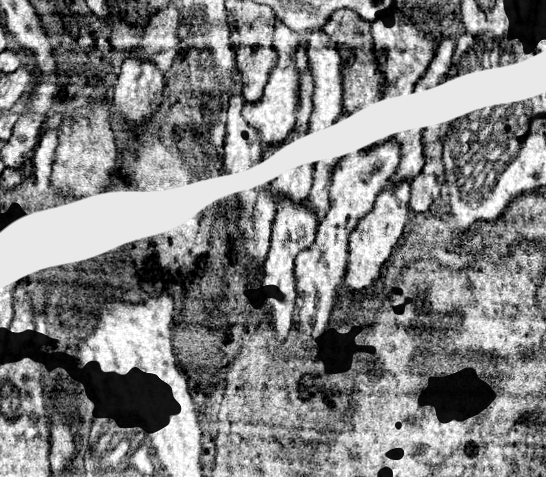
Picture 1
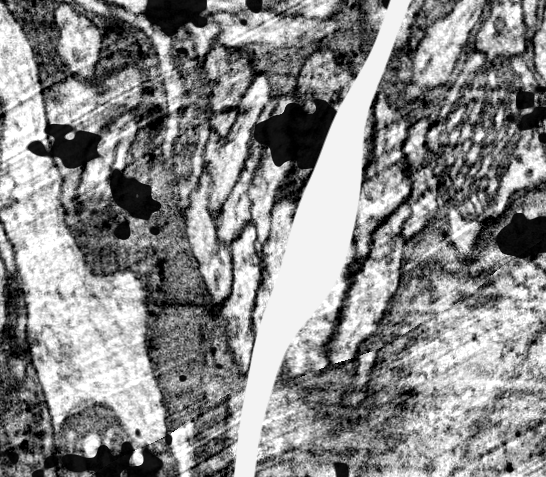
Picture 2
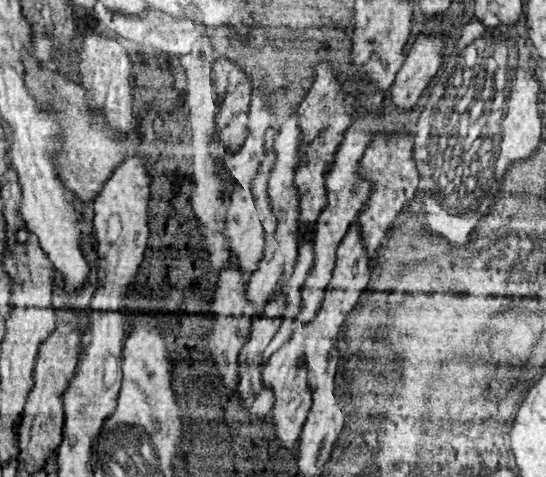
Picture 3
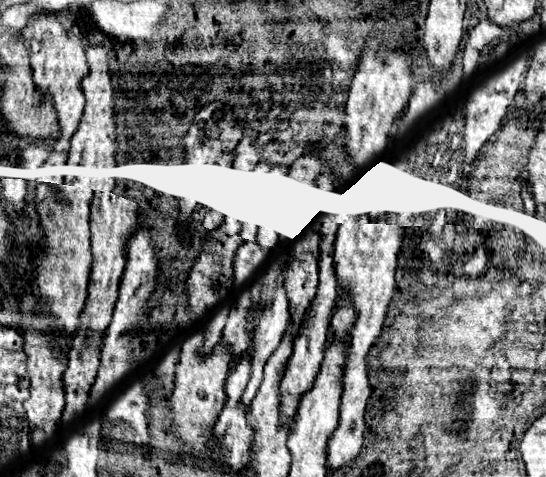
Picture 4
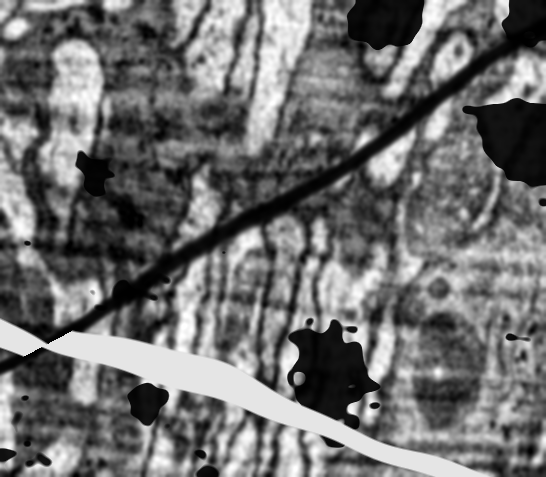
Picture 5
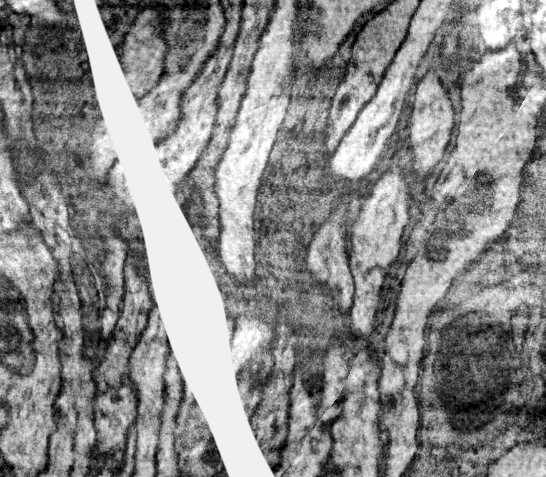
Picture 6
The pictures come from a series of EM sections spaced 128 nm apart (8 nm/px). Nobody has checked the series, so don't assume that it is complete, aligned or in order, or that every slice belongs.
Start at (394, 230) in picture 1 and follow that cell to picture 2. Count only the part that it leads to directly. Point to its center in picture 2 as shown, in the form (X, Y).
(372, 288)

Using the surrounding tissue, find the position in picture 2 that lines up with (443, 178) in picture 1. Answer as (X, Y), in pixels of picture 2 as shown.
(441, 176)

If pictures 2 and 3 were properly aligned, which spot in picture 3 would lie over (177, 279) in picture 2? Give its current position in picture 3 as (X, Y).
(203, 289)

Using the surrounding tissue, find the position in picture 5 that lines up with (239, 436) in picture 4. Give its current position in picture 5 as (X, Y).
(228, 429)

